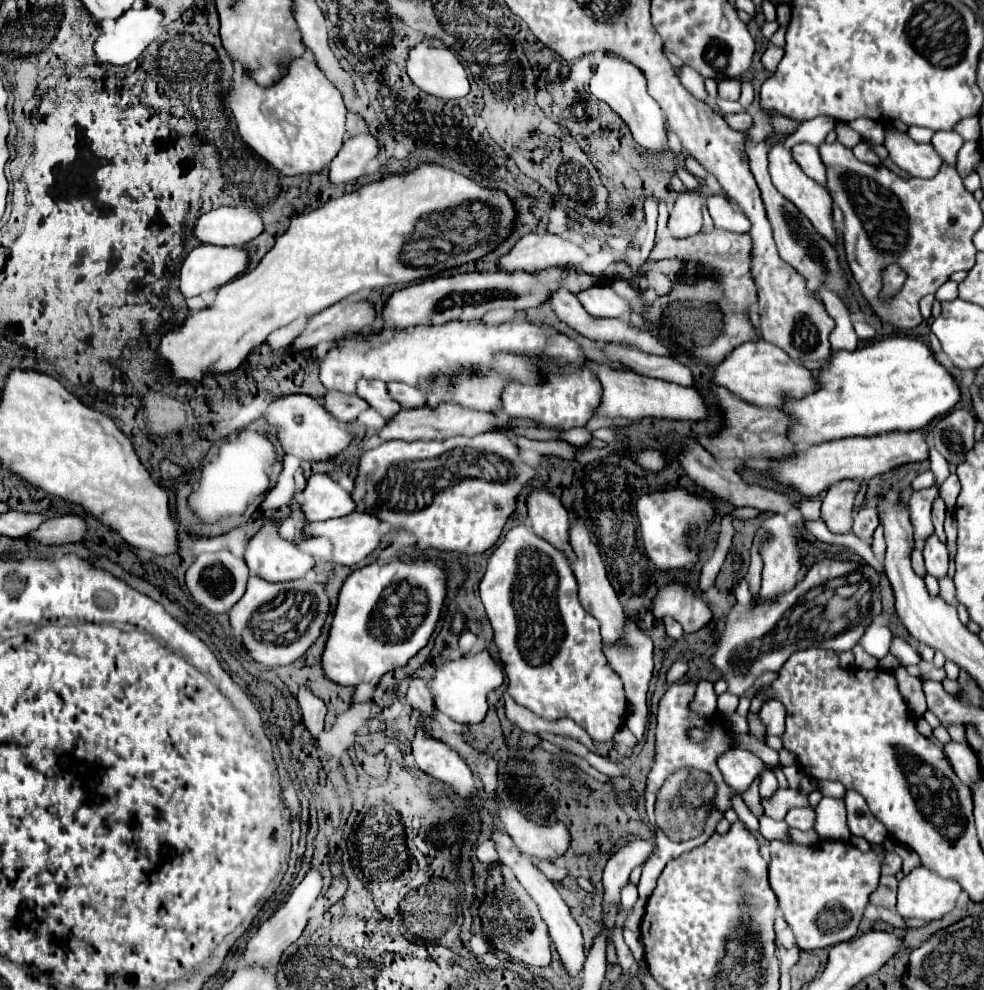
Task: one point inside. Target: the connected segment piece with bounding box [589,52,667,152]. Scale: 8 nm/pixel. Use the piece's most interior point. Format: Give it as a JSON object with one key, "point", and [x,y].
{"point":[622,85]}

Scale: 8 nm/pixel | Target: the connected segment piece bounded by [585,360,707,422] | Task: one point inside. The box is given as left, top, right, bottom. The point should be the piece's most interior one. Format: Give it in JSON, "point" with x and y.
{"point":[625,394]}

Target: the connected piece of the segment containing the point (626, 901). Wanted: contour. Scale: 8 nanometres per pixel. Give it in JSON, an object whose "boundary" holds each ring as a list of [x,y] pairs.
{"boundary":[[[627,884],[627,886],[621,890],[621,912],[617,914],[615,928],[623,928],[627,916],[631,914],[631,908],[635,906],[635,902],[637,902],[637,886]]]}

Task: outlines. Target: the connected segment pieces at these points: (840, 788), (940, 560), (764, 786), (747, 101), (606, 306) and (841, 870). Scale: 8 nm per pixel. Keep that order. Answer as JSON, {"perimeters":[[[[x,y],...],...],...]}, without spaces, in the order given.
{"perimeters":[[[[819,782],[819,790],[823,796],[829,796],[829,798],[845,798],[845,786],[843,784],[835,784],[835,782]]],[[[931,534],[931,536],[925,540],[923,556],[925,556],[925,568],[927,568],[929,574],[933,574],[935,578],[941,578],[941,576],[947,574],[949,552],[947,552],[947,548],[937,540],[935,534]]],[[[772,771],[762,773],[761,786],[759,786],[759,790],[761,790],[761,796],[763,796],[763,798],[769,798],[769,794],[773,794],[773,792],[775,792],[777,789],[778,782],[774,773]]],[[[743,81],[741,83],[741,94],[739,99],[740,104],[745,108],[745,110],[747,110],[753,100],[754,88],[752,83],[750,81]]],[[[589,286],[575,296],[581,306],[597,318],[619,318],[629,312],[629,304],[619,298],[611,286]]],[[[773,840],[769,884],[779,904],[783,904],[783,918],[793,930],[799,948],[817,950],[853,938],[869,894],[879,882],[879,870],[879,854],[873,850],[859,852],[849,842],[827,840],[817,846],[789,846]]]]}

